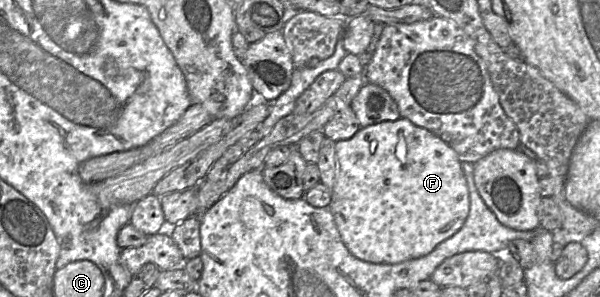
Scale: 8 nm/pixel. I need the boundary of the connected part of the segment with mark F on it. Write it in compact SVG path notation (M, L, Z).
M402 117L395 121L383 121L361 127L350 139L336 141L335 152L337 161L336 177L329 208L343 244L355 258L372 264L398 264L416 259L429 254L438 244L453 236L463 226L469 213L470 201L461 161L457 153L449 145L427 129L416 126L407 118Z

